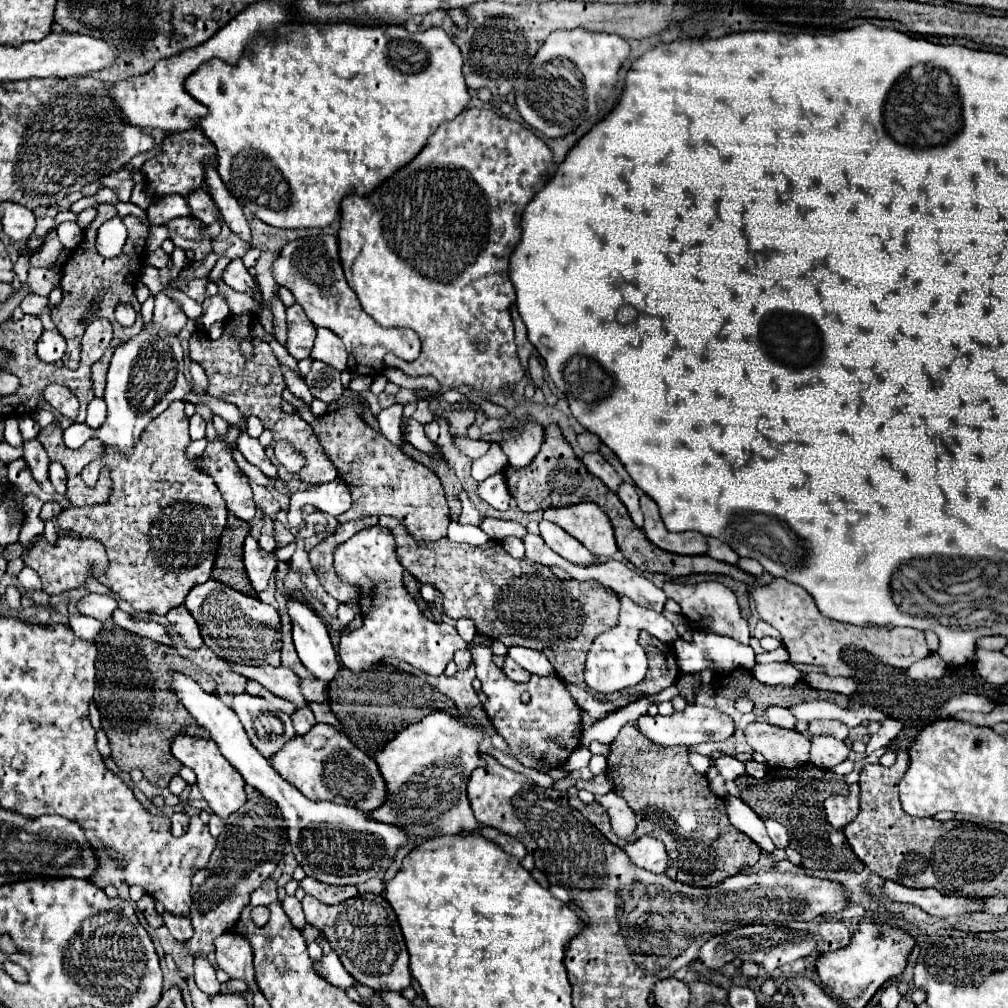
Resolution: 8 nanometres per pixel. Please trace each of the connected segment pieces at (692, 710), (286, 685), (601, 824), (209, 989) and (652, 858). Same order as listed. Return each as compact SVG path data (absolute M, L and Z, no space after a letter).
M692 704L686 706L682 712L674 712L670 716L640 716L638 718L638 728L640 732L650 738L656 744L662 746L676 746L676 744L684 744L684 746L696 746L702 742L718 742L718 740L726 740L734 734L734 722L728 714L722 714L716 708L706 708L700 704Z
M230 664L230 668L234 668L238 674L246 676L250 680L260 682L264 688L268 688L276 696L294 702L298 708L310 704L300 690L298 674L294 674L290 668L284 668L284 666L278 666L278 668L274 668L274 666L238 666L238 664Z
M574 802L574 808L582 812L582 816L586 816L612 844L616 846L624 846L624 838L618 838L614 832L612 832L612 826L610 826L610 818L606 814L606 810L598 804L598 802L592 802L592 804L582 804L582 802Z
M196 956L196 960L194 960L194 978L196 978L196 984L202 992L206 992L206 994L222 992L222 986L216 980L216 970L208 962L206 956Z
M642 836L634 842L628 842L624 846L624 852L630 856L630 860L638 868L644 868L654 874L662 874L666 870L666 864L668 864L666 848L660 840L656 840L652 836Z

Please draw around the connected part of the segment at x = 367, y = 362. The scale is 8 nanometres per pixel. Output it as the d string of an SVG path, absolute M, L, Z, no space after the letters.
M318 234L308 238L298 238L282 248L282 252L272 262L272 276L278 286L288 288L296 302L304 308L304 314L314 326L324 326L342 338L348 350L348 368L358 374L376 376L384 368L384 354L392 352L398 358L412 362L420 354L420 338L410 328L384 328L374 318L370 318L358 304L358 296L346 284L336 236Z

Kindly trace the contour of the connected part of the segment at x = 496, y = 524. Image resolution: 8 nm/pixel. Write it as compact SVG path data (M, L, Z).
M484 518L480 528L493 540L503 541L508 536L522 539L527 534L526 527L518 522L510 520L496 520L496 518Z

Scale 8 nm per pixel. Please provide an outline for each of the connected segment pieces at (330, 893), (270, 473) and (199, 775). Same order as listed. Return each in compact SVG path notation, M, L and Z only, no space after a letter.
M304 878L300 882L300 886L304 888L306 894L310 894L326 904L340 904L340 902L346 902L348 898L358 894L356 886L330 886L330 884L322 884L314 878Z
M242 432L240 438L238 438L236 448L238 448L238 450L244 454L244 458L246 458L250 464L254 464L264 476L268 476L270 480L278 480L278 470L276 470L276 466L270 462L270 458L266 456L266 452L264 452L264 448L258 444L258 440L254 440L254 438L246 436L246 432Z
M178 734L174 736L170 744L170 752L176 760L180 760L184 766L192 768L196 774L196 784L204 796L204 800L210 804L212 812L226 820L232 812L236 812L244 802L246 802L246 792L244 792L244 780L240 772L220 754L220 748L216 746L214 740L204 740L196 736L186 736Z

